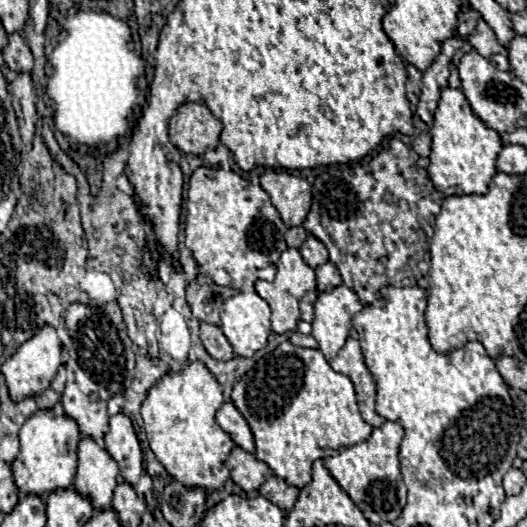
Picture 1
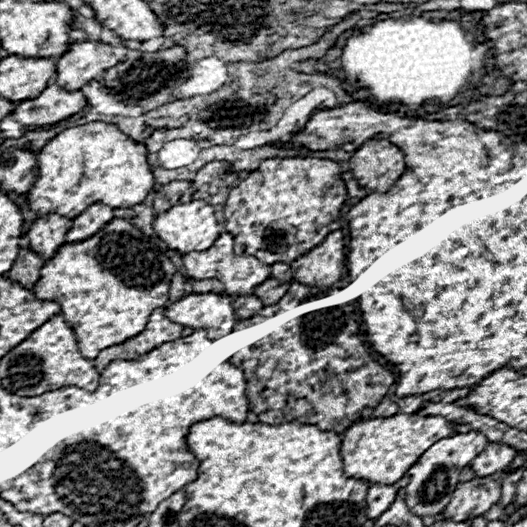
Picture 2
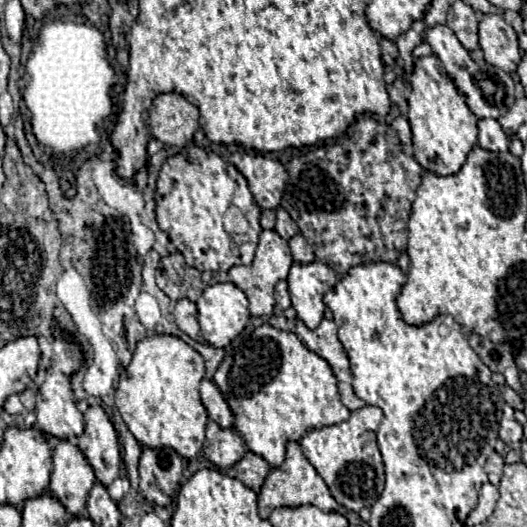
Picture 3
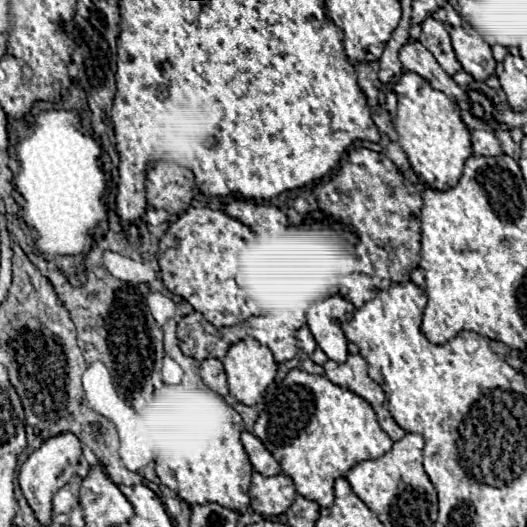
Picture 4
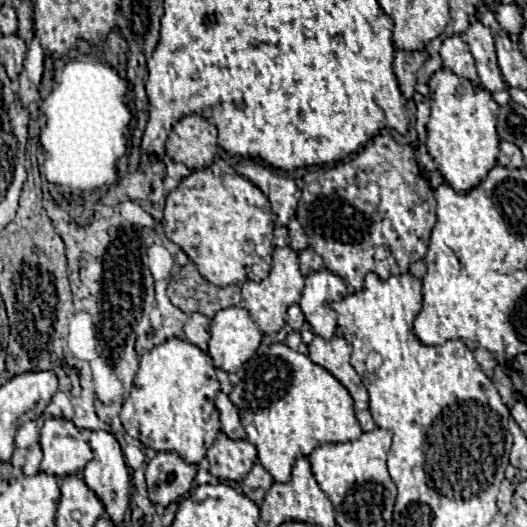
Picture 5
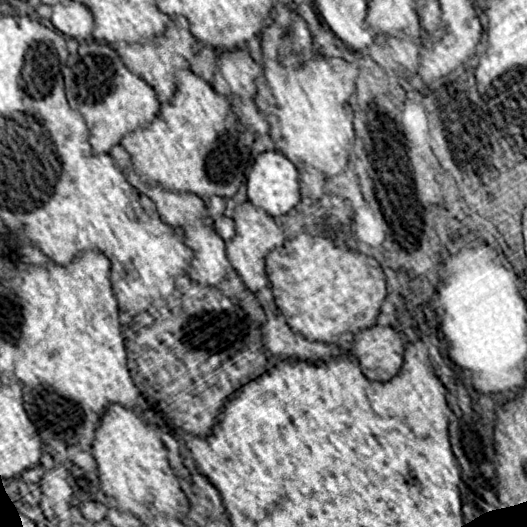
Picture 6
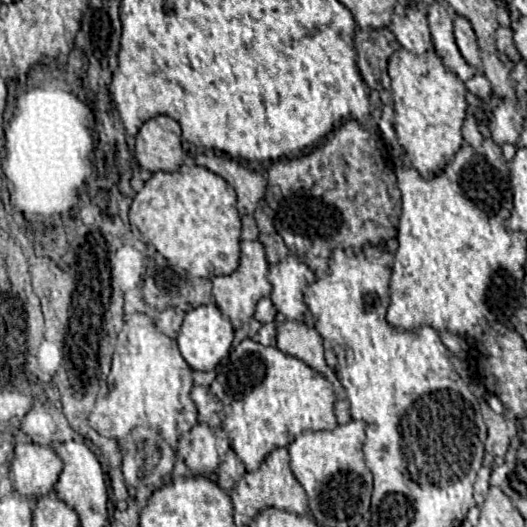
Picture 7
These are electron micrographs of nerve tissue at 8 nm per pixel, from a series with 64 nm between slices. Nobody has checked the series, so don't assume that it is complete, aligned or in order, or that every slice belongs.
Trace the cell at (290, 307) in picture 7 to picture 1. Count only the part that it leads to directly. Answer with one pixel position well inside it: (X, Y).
(333, 310)

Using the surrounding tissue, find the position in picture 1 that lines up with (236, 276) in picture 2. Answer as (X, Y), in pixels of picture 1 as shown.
(297, 278)

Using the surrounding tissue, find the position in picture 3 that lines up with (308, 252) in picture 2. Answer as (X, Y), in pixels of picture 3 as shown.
(252, 194)

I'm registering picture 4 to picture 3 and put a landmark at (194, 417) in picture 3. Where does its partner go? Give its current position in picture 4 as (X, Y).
(239, 477)

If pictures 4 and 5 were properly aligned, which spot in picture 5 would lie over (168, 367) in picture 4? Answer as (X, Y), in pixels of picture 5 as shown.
(155, 319)

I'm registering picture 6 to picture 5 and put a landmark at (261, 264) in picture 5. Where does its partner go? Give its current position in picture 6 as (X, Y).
(273, 262)

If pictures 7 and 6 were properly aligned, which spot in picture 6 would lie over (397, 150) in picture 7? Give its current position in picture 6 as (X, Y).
(151, 424)

